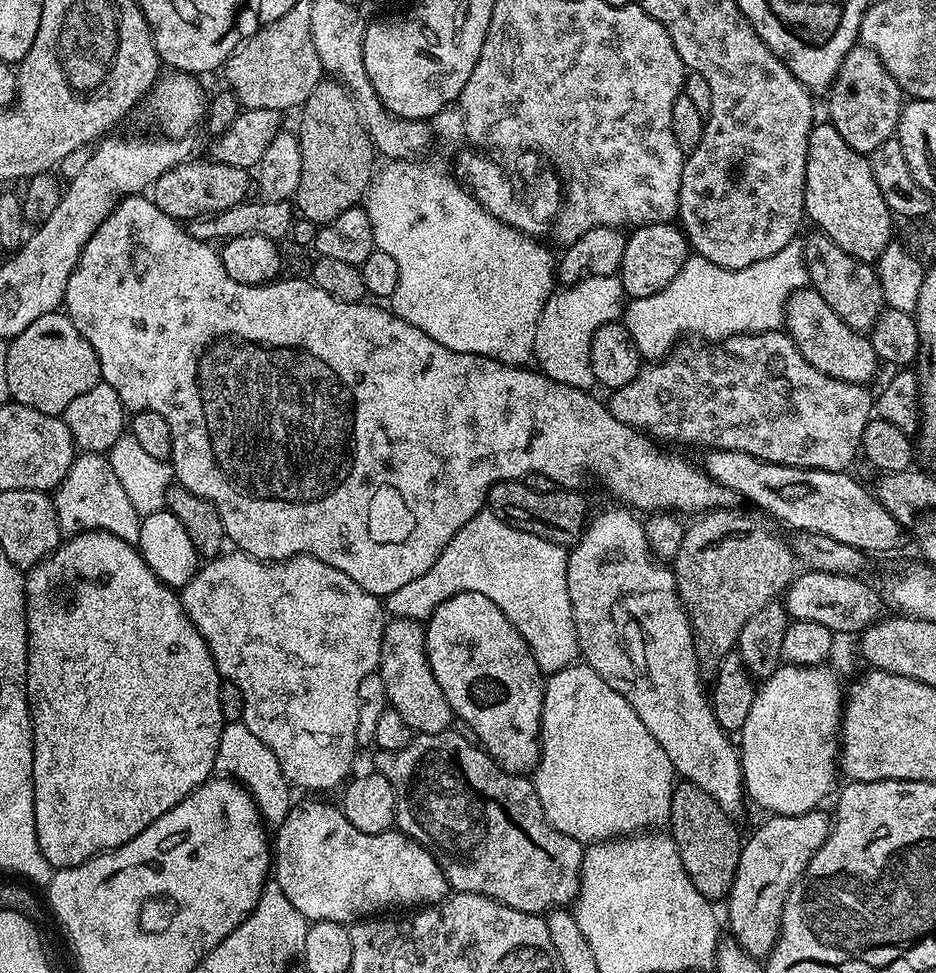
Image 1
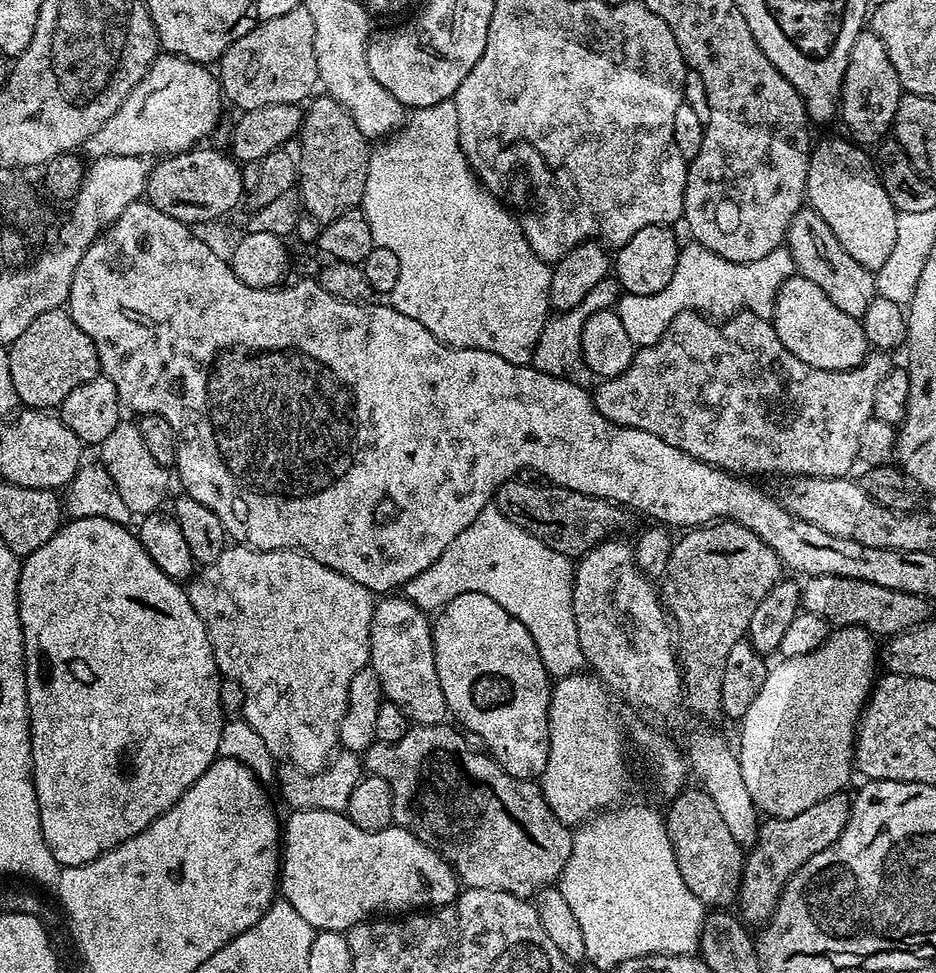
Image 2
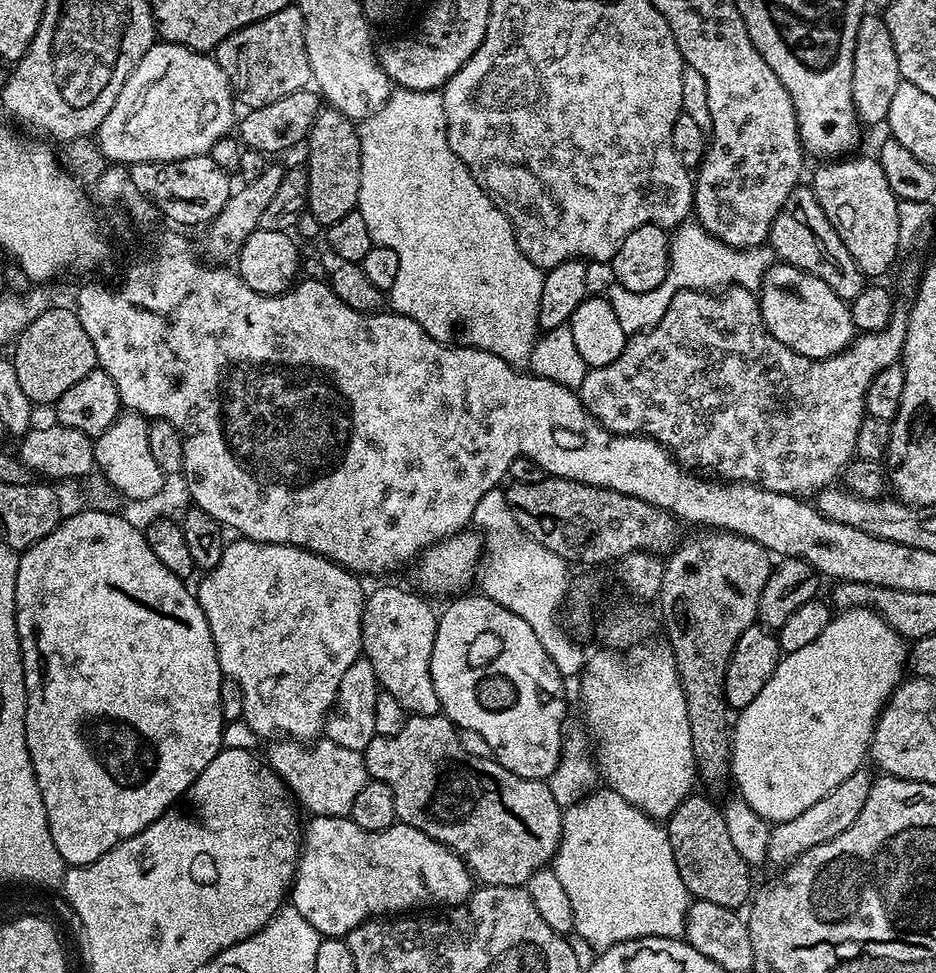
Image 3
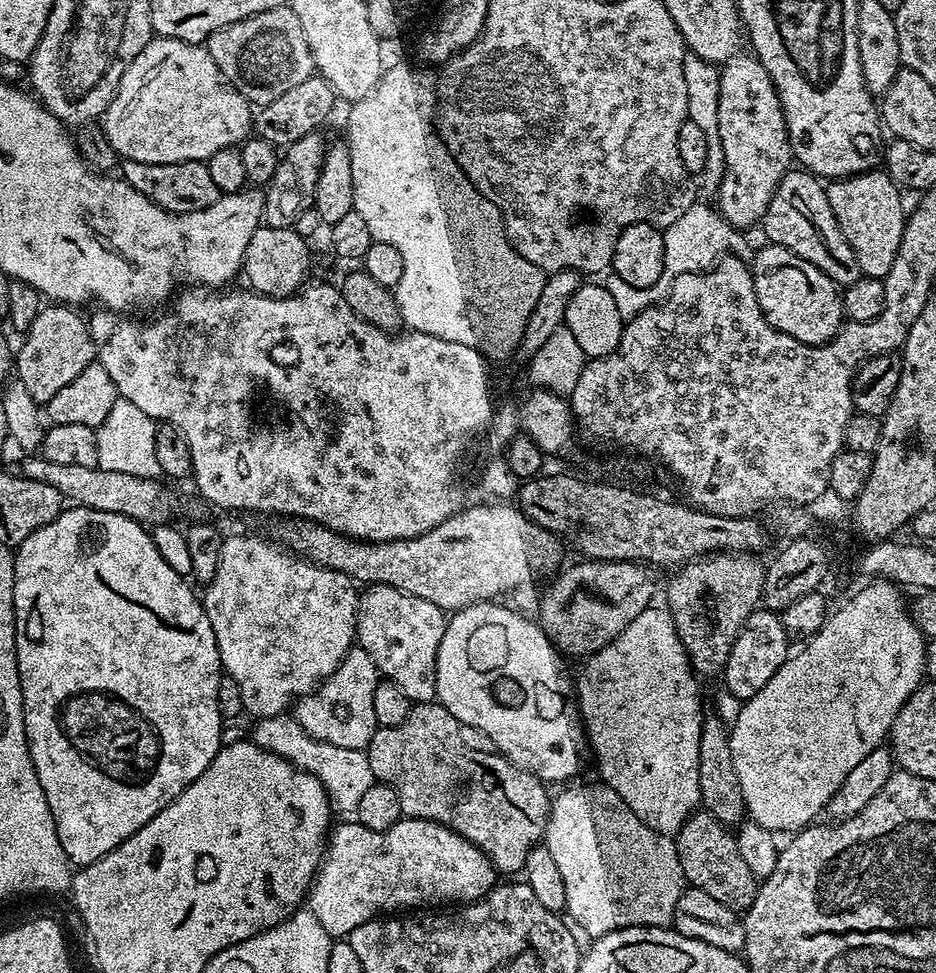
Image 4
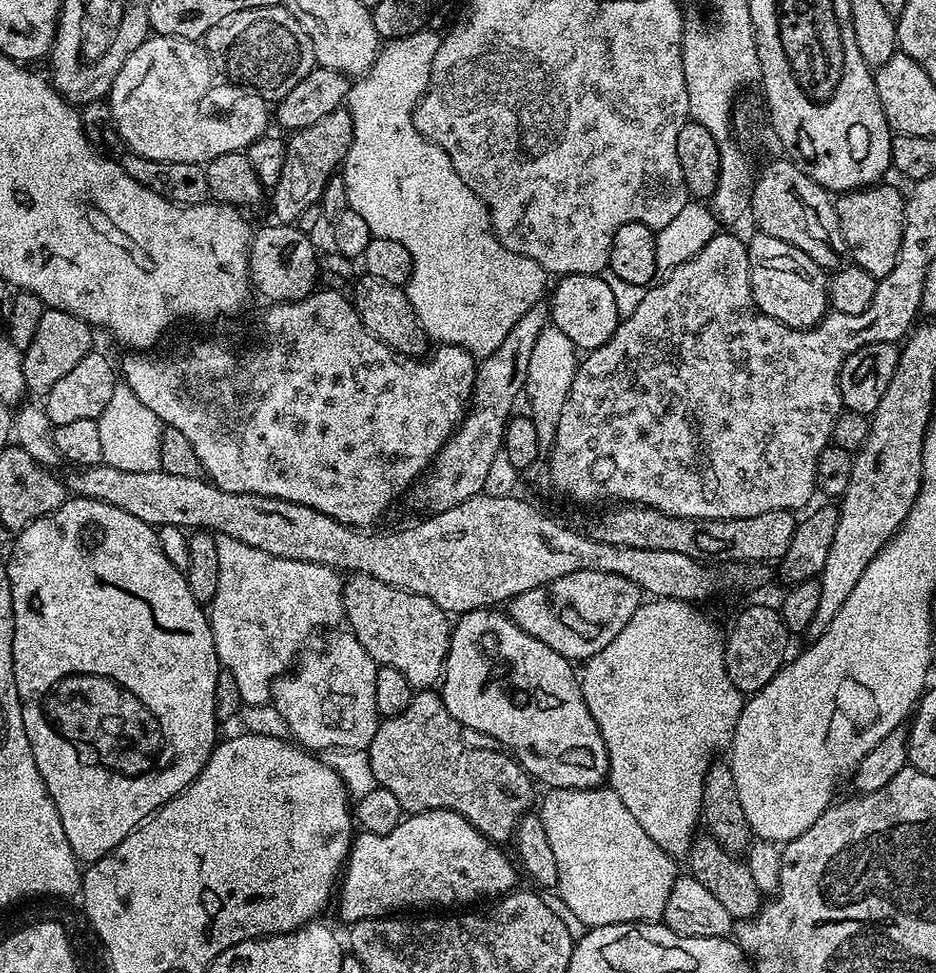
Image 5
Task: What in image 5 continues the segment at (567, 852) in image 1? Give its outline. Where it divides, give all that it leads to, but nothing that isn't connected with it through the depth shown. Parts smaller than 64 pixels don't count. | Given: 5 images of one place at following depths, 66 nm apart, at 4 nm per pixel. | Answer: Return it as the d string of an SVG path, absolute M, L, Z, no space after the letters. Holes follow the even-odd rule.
M420 690L415 693L410 702L410 706L406 706L406 710L402 710L402 714L397 716L390 716L381 719L378 730L374 734L374 738L370 742L370 746L366 750L370 760L370 767L374 772L374 778L377 779L379 787L390 790L390 794L394 794L394 798L398 798L398 802L402 802L405 813L415 814L418 812L429 812L430 810L448 810L454 814L462 814L462 818L466 818L466 822L470 822L476 829L483 834L488 840L497 842L511 841L516 831L516 824L520 821L520 817L529 811L528 808L532 804L532 787L534 781L515 759L507 751L497 750L492 748L471 748L470 745L464 741L465 733L462 731L462 726L450 714L450 710L446 710L444 705L443 695L436 690Z

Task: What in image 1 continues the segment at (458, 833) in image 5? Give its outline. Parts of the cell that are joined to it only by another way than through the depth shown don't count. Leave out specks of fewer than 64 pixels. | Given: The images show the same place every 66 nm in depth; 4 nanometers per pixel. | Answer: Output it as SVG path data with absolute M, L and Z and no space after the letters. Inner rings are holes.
M308 798L312 800L304 800L293 803L288 816L281 822L274 832L274 882L278 886L282 886L282 894L286 894L286 898L290 898L290 902L294 906L294 910L298 910L310 922L313 920L329 920L330 922L338 922L339 924L351 925L353 922L371 917L379 908L384 908L387 904L397 904L400 908L408 908L404 910L416 910L421 906L431 906L439 904L445 896L449 895L448 879L442 874L440 862L432 853L427 852L416 840L412 840L399 830L389 830L382 834L366 834L360 832L354 826L350 826L350 822L345 818L343 811L339 807L336 808L332 804L323 804L323 799Z

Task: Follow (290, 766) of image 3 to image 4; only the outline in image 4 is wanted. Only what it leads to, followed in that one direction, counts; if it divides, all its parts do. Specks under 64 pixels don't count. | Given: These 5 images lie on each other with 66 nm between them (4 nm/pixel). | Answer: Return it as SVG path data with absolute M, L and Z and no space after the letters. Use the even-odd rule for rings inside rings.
M289 713L259 717L250 739L265 752L278 754L284 760L290 761L296 768L308 772L322 782L327 790L329 803L335 811L354 814L358 808L359 800L376 783L370 760L365 749L333 746L306 734L301 724Z

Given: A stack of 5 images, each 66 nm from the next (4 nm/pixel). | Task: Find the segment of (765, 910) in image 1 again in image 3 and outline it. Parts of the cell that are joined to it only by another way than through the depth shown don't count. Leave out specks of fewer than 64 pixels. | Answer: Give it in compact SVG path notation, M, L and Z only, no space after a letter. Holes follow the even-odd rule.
M867 770L855 772L853 776L846 778L846 782L842 782L834 790L830 790L830 794L826 794L826 798L818 798L818 802L814 802L814 806L810 806L810 810L802 810L802 814L798 814L798 818L790 818L790 822L775 825L770 834L767 863L787 866L797 860L806 850L810 850L822 842L830 842L830 838L838 838L838 834L842 834L842 830L850 830L854 818L858 818L858 814L862 814L862 806L866 806L866 798L870 798L873 779L873 773L870 774Z

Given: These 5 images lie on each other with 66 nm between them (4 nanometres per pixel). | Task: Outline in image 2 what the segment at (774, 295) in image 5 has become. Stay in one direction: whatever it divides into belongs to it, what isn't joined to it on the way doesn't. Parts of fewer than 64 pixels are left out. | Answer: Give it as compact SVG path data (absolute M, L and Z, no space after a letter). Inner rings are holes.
M793 274L782 282L770 319L782 346L786 346L794 358L802 358L806 366L814 366L818 370L848 372L863 364L870 351L863 323L857 317L842 314L842 310L822 294L819 286L814 286L810 278L799 274Z

